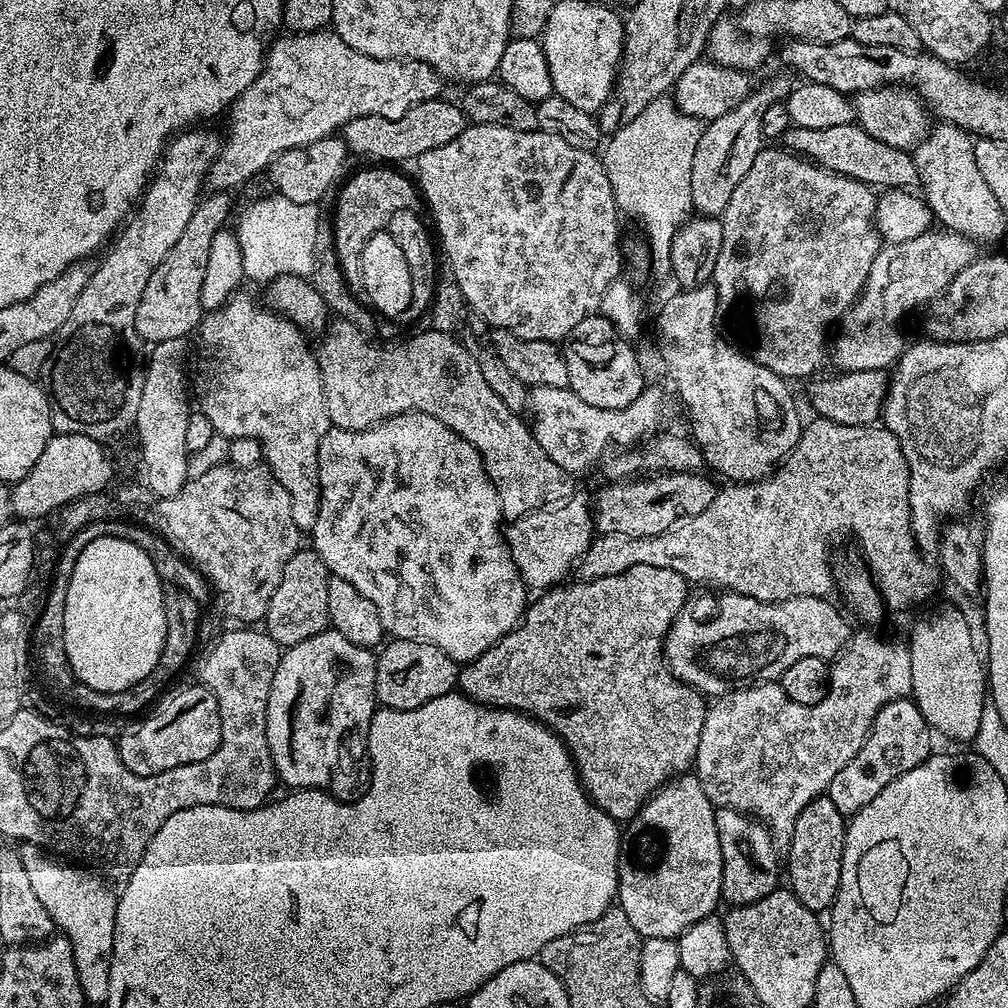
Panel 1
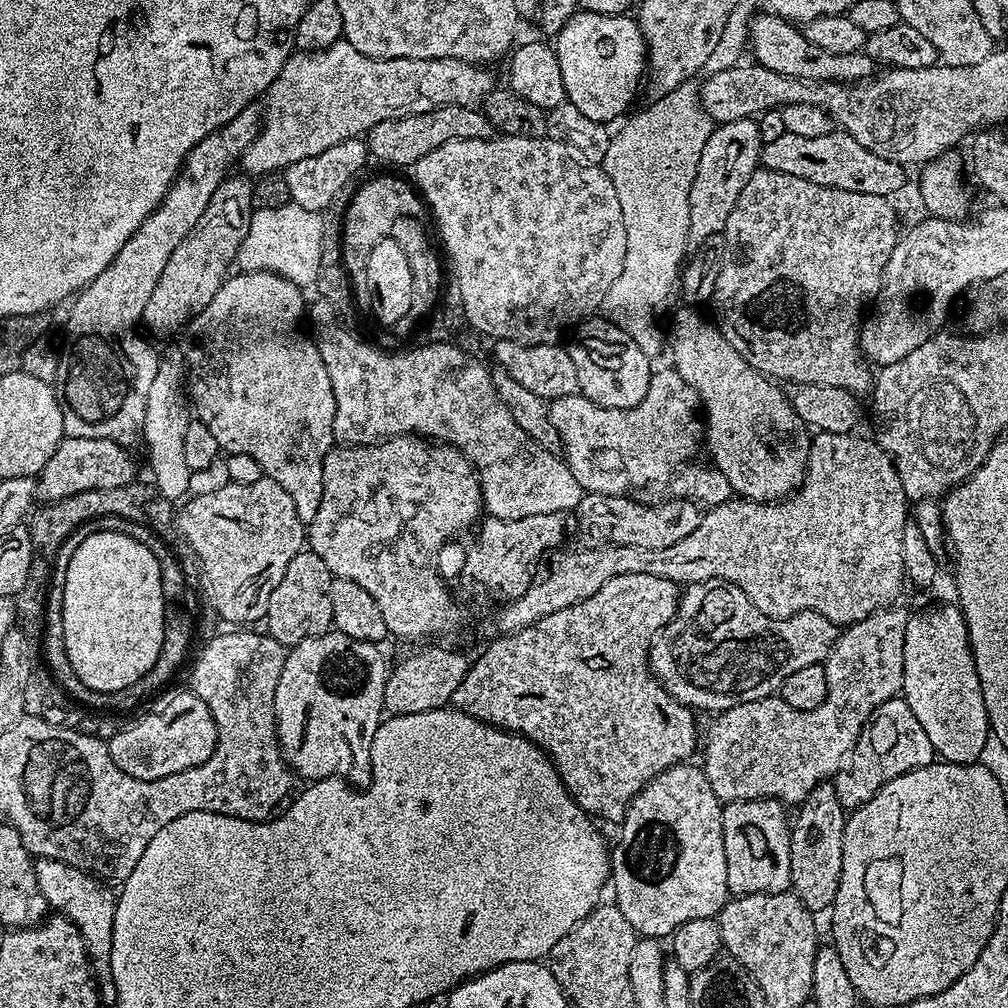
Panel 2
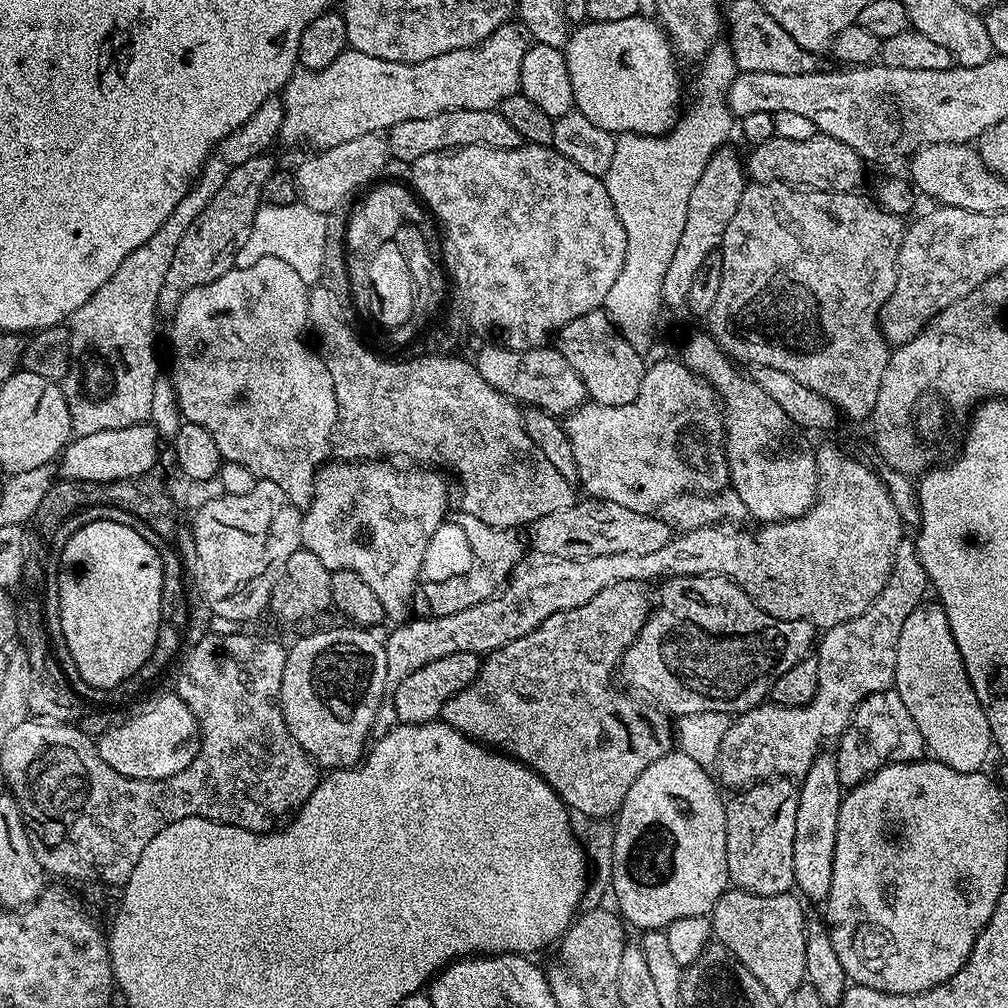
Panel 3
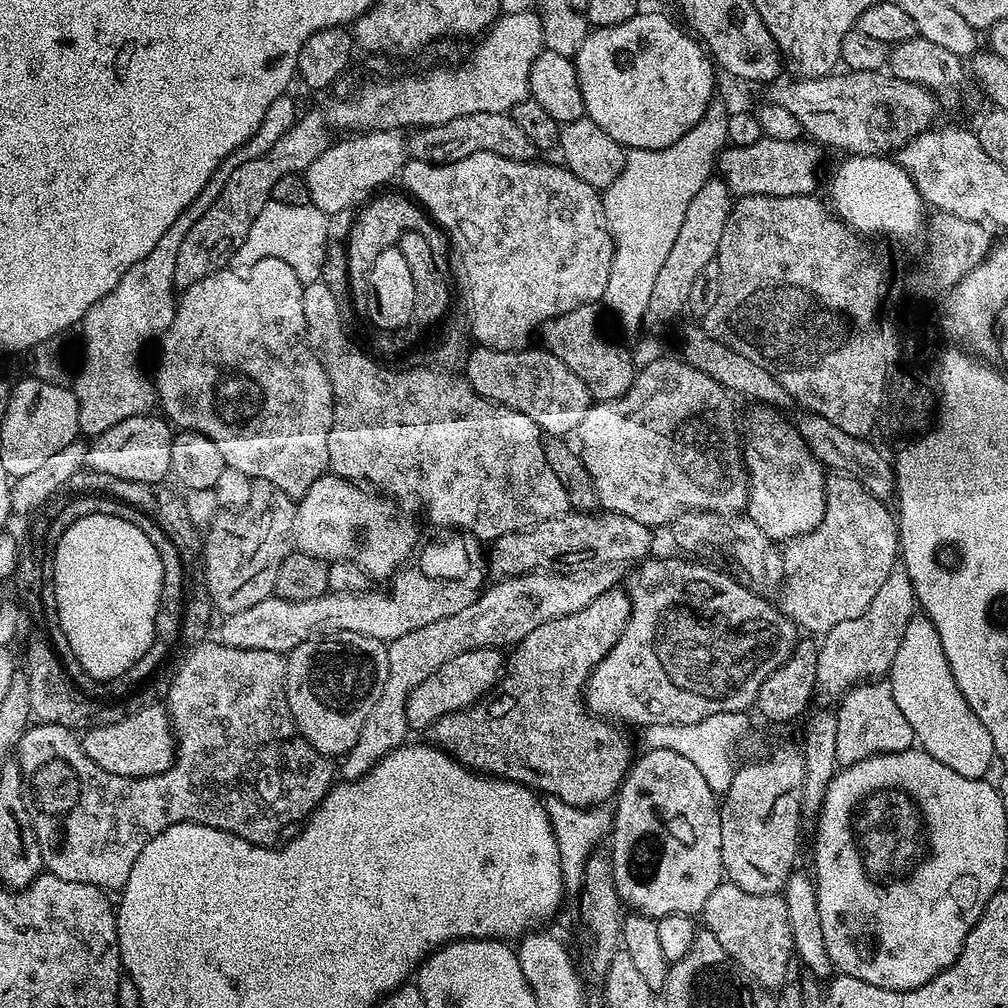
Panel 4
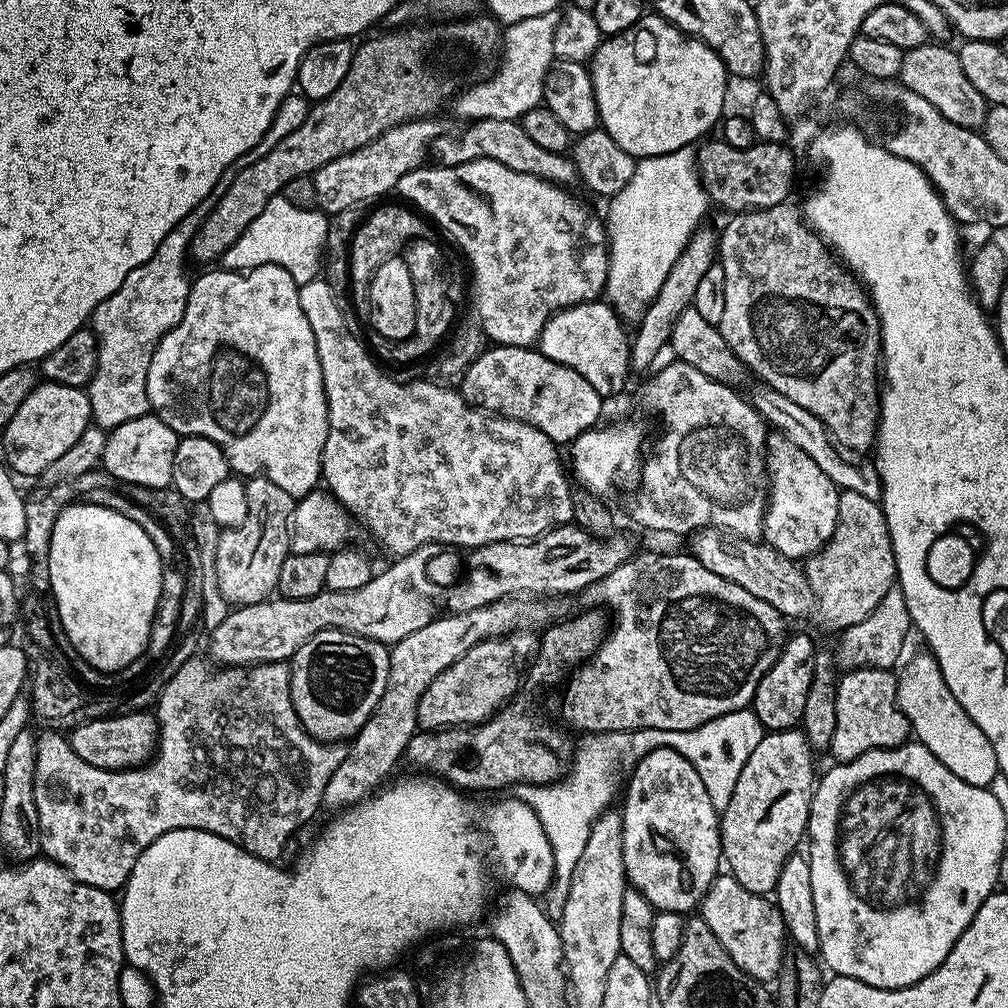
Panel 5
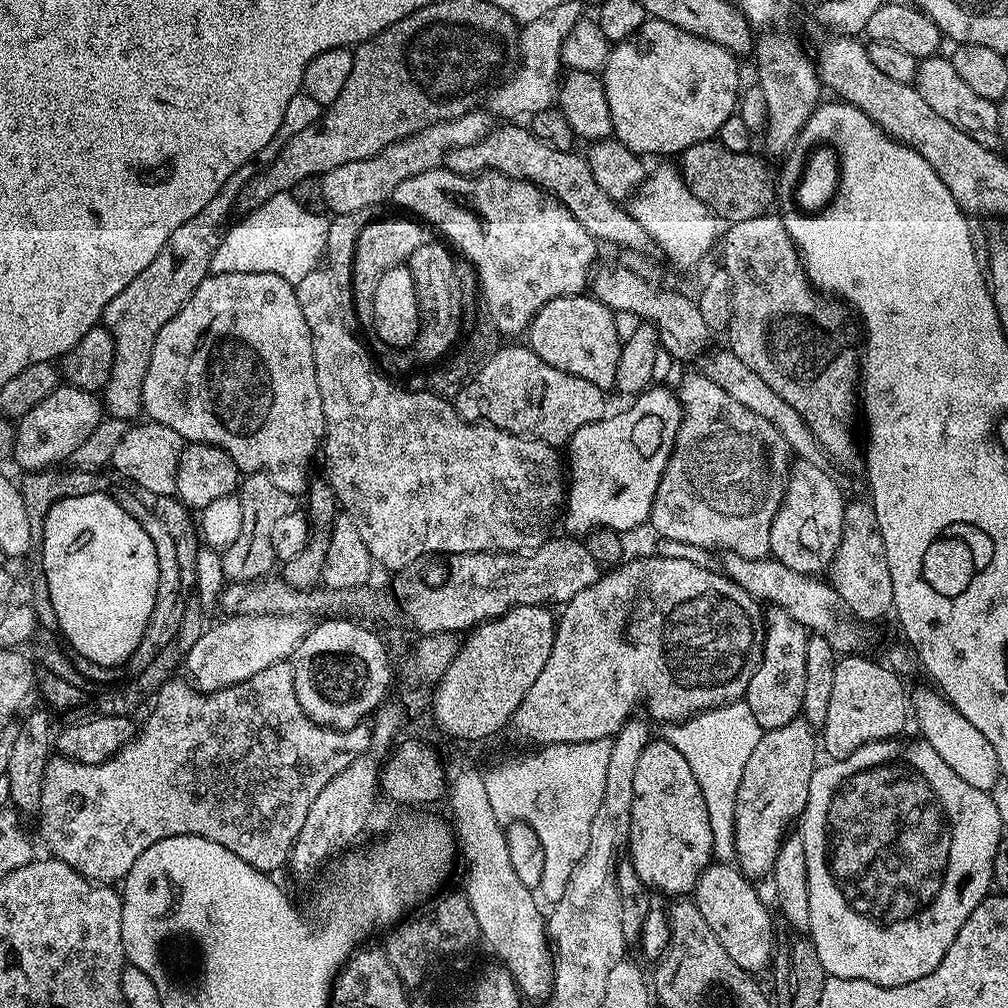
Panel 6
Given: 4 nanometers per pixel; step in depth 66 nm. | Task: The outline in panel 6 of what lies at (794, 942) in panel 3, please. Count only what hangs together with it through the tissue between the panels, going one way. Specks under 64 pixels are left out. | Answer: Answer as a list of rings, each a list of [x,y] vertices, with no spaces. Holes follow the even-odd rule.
[[[713,862],[704,869],[694,889],[694,899],[706,926],[714,930],[714,938],[722,942],[726,954],[749,974],[757,974],[772,962],[774,925],[764,900],[752,889],[753,881],[728,862]]]

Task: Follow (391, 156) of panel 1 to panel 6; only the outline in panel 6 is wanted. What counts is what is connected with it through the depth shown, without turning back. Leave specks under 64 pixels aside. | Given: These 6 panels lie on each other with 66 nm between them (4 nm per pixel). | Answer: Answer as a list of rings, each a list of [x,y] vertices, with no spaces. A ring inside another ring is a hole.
[[[508,122],[503,126],[493,127],[492,131],[478,142],[450,150],[446,157],[446,167],[451,172],[463,176],[473,177],[490,171],[499,172],[502,176],[513,176],[515,180],[526,180],[548,195],[556,197],[574,218],[578,218],[578,222],[582,222],[582,226],[586,226],[586,230],[596,241],[604,243],[605,240],[608,244],[633,248],[636,252],[649,247],[646,230],[638,226],[627,207],[602,194],[583,155],[576,156],[575,151],[554,150],[554,146],[546,146],[546,142],[539,140],[531,130],[527,127],[519,128],[520,126],[519,123]]]

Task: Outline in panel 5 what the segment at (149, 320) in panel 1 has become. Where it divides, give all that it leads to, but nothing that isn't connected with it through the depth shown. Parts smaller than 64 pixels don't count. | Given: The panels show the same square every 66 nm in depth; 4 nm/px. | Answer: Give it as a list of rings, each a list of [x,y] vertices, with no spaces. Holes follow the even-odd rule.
[[[469,14],[463,18],[444,18],[439,22],[441,24],[416,24],[413,28],[408,28],[405,32],[384,32],[381,36],[369,35],[363,41],[364,45],[357,47],[352,53],[352,61],[350,62],[350,71],[346,74],[346,78],[342,78],[342,86],[338,86],[338,90],[334,90],[334,94],[330,94],[330,98],[325,100],[317,100],[309,107],[306,122],[302,122],[302,126],[298,126],[298,130],[294,130],[294,134],[286,134],[286,138],[282,138],[282,142],[278,142],[278,146],[274,146],[274,150],[270,150],[270,154],[266,154],[262,158],[251,161],[246,167],[239,169],[233,175],[230,186],[223,189],[219,193],[220,201],[217,199],[212,206],[212,212],[200,224],[200,229],[196,231],[196,236],[192,240],[190,256],[193,261],[196,260],[200,266],[208,266],[211,260],[219,261],[223,257],[224,252],[234,242],[238,242],[238,238],[246,230],[246,226],[250,226],[250,222],[254,222],[254,218],[258,218],[258,214],[262,214],[262,210],[266,210],[266,202],[270,202],[278,195],[281,195],[281,189],[284,184],[290,182],[292,178],[298,178],[300,175],[312,176],[322,166],[326,166],[326,162],[334,162],[334,158],[338,158],[342,154],[350,154],[354,150],[358,150],[362,146],[366,146],[370,142],[374,142],[374,138],[378,138],[386,130],[390,130],[394,126],[404,124],[407,120],[422,120],[431,117],[440,107],[443,106],[444,100],[451,101],[461,90],[468,87],[469,84],[477,84],[480,80],[485,80],[487,76],[491,76],[498,67],[498,61],[502,56],[502,28],[499,23],[491,15]]]

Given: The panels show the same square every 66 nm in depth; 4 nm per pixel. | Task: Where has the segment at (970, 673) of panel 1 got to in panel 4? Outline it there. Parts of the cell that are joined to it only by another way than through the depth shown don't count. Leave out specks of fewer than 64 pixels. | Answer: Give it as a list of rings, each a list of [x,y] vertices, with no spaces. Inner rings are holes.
[[[923,614],[912,616],[888,675],[898,710],[914,730],[921,749],[963,777],[983,779],[995,763],[993,738],[954,680],[937,628]]]

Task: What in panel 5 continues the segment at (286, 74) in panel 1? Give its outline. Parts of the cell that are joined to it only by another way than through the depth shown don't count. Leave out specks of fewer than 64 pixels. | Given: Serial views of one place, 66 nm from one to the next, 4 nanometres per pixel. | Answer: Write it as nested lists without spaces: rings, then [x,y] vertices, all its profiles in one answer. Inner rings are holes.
[[[560,12],[537,14],[534,18],[522,18],[520,22],[507,25],[502,32],[502,59],[491,76],[480,80],[477,84],[469,84],[455,97],[456,112],[464,122],[485,120],[486,118],[502,118],[503,120],[519,121],[530,110],[541,107],[544,99],[544,79],[556,60],[554,54],[554,34],[558,30]]]

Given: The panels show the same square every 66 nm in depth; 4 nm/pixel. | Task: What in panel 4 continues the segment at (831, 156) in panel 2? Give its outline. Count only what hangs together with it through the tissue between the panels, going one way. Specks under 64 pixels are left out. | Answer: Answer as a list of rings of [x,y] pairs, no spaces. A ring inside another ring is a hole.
[[[764,135],[761,140],[750,146],[725,148],[718,157],[718,176],[736,198],[807,196],[817,191],[816,171],[820,168],[820,152],[822,152],[821,145],[804,138],[778,142],[778,138]]]

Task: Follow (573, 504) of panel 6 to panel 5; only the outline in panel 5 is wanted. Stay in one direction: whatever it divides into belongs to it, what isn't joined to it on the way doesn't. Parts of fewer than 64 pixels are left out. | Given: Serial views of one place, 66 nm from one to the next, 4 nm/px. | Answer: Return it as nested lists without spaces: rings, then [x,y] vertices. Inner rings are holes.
[[[624,420],[621,424],[608,424],[589,428],[577,440],[572,441],[572,468],[584,484],[583,487],[593,495],[604,498],[615,486],[616,480],[624,480],[627,476],[635,477],[642,464],[640,451],[644,448],[644,428],[632,420]]]

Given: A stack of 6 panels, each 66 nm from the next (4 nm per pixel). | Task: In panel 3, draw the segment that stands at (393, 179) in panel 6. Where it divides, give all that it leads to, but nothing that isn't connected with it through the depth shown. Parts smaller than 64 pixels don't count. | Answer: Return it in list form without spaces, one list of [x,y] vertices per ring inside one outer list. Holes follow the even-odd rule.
[[[374,132],[362,134],[362,138],[350,138],[350,142],[342,142],[342,146],[317,151],[294,168],[299,199],[310,206],[310,210],[327,214],[341,207],[351,192],[367,189],[387,164],[390,164],[387,139]]]

